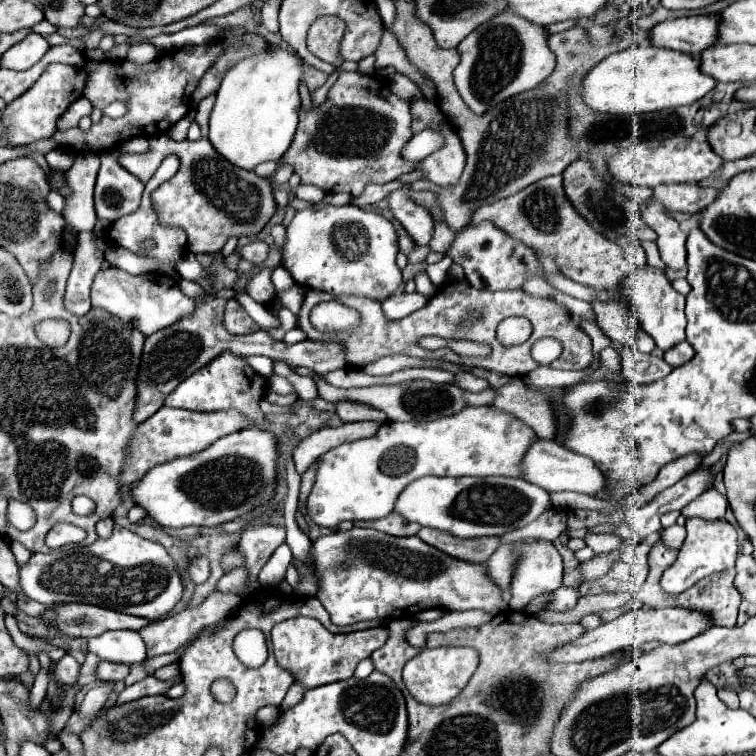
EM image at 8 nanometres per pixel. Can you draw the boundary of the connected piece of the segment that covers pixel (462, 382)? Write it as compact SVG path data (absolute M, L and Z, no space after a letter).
M456 373L454 383L466 391L484 391L488 389L488 381L482 377L476 377L472 373Z

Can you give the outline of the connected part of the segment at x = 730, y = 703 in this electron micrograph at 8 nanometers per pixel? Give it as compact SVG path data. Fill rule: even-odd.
M720 689L720 691L718 691L718 697L720 697L720 701L722 701L726 707L738 709L738 693L734 693L734 691L730 691L730 689Z

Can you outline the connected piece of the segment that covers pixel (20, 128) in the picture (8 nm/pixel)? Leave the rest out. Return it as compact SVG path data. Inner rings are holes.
M48 65L48 69L40 75L40 79L34 83L32 89L28 89L22 97L8 103L4 111L4 125L8 129L6 137L2 137L8 145L28 145L40 139L48 139L56 132L56 119L74 103L78 97L82 97L86 81L86 69L74 69L70 65Z

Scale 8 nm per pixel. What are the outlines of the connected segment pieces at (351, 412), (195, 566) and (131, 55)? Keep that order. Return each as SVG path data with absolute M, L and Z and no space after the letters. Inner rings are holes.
M336 401L334 403L336 413L342 421L386 421L384 413L380 413L380 409L372 409L368 405L360 405L358 401Z
M196 557L192 559L190 567L188 567L188 575L194 583L204 583L210 575L210 563L206 557Z
M133 44L129 47L126 59L142 65L154 61L160 53L161 50L152 44Z

